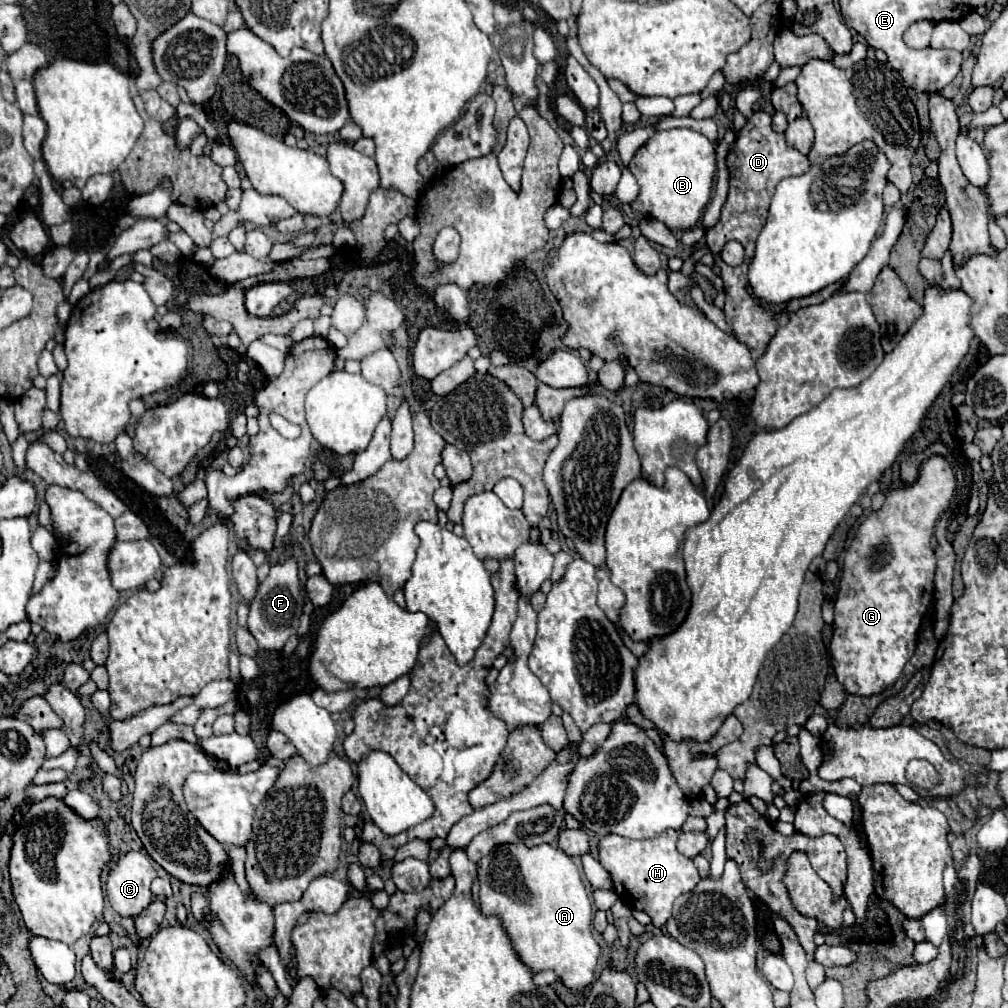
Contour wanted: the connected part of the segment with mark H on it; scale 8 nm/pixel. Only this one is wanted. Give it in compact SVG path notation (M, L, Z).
M664 830L650 840L630 840L618 834L606 834L598 844L600 864L610 872L620 900L630 908L644 910L656 928L664 926L672 916L674 900L700 882L694 862L676 850L676 840L676 830Z

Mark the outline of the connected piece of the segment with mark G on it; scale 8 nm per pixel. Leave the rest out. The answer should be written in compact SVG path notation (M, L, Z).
M932 456L920 466L920 476L914 484L886 494L886 502L878 512L870 512L860 524L850 548L844 556L840 590L836 596L834 636L830 642L832 666L838 682L848 694L872 696L882 694L902 674L910 654L916 650L916 638L922 618L932 606L934 598L934 570L936 558L932 550L934 524L948 508L948 462L942 456Z

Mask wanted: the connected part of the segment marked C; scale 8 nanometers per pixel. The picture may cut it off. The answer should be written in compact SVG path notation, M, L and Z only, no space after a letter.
M142 852L122 854L108 876L108 900L120 916L138 916L150 902L150 882L156 878L156 870L150 858Z

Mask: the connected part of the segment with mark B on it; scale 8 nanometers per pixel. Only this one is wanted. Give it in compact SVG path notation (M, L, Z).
M690 128L660 130L636 152L630 170L640 184L640 196L632 202L632 210L642 216L654 216L670 230L688 230L698 224L710 202L716 150L706 136Z

